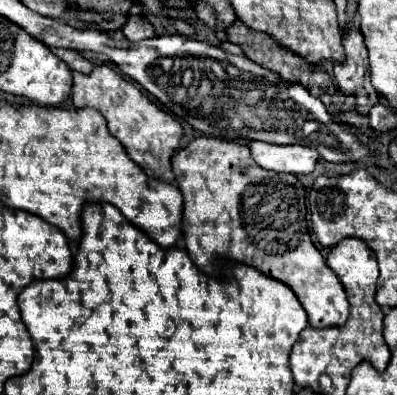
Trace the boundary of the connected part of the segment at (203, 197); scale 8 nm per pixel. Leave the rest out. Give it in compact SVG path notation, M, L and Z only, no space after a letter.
M196 136L186 148L182 148L172 158L172 172L176 184L186 196L182 212L182 234L186 240L186 250L202 270L212 274L214 262L218 258L240 260L244 264L256 266L260 272L284 282L294 290L300 304L308 314L308 322L314 328L340 326L348 318L348 298L338 276L328 268L322 254L314 246L308 226L306 226L306 198L304 186L294 174L280 174L258 166L248 150L248 146L238 142L226 142L224 138Z

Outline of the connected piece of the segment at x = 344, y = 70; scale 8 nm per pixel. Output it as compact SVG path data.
M348 26L348 30L344 30L342 44L346 50L346 60L334 64L336 84L344 94L356 96L360 114L368 114L380 96L370 84L370 66L364 36L356 26Z

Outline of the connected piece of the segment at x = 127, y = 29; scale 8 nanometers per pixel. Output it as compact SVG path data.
M129 15L126 24L122 27L125 38L131 42L139 42L144 38L154 38L156 28L142 15Z

